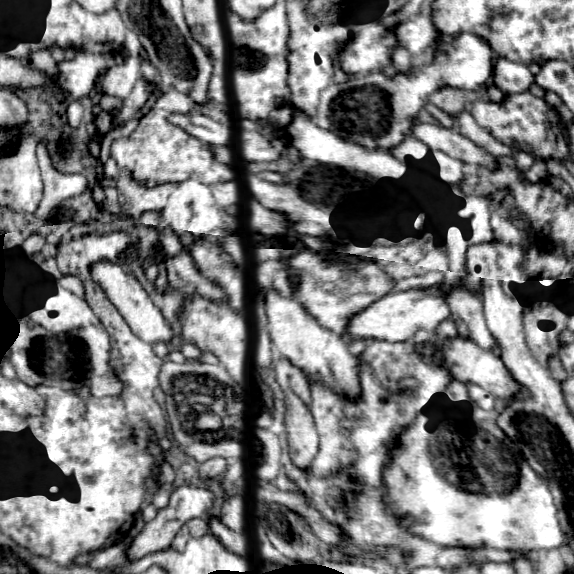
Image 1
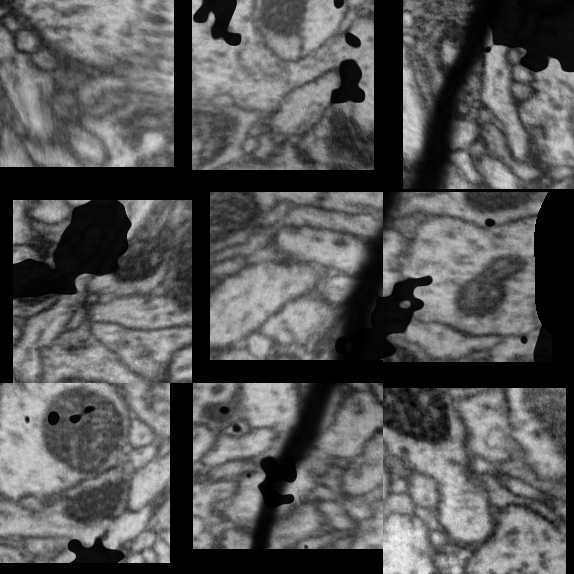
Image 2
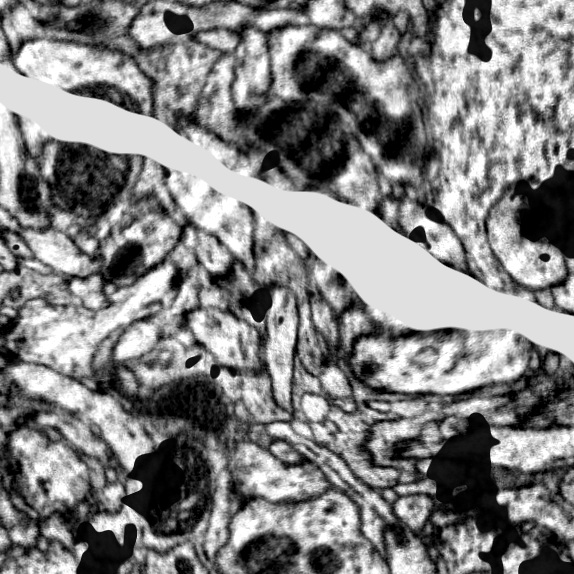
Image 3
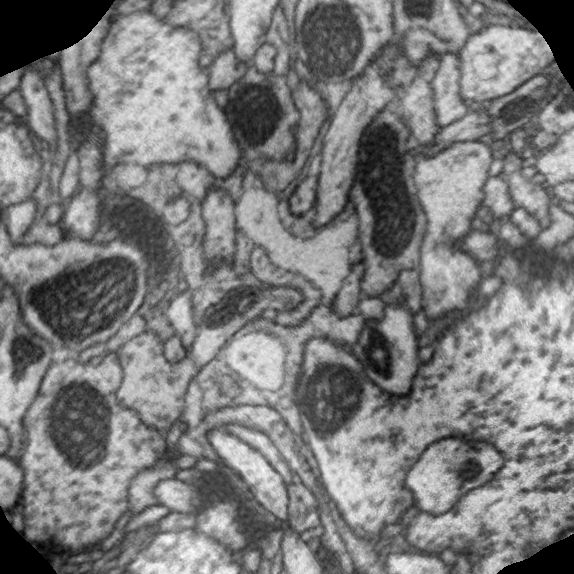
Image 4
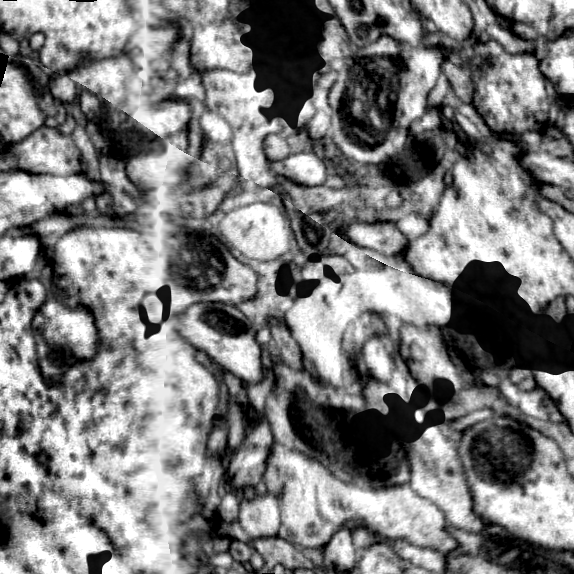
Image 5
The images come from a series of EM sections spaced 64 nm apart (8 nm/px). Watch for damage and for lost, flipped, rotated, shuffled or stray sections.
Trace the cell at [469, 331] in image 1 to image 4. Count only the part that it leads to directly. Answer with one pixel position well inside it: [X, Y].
[226, 68]

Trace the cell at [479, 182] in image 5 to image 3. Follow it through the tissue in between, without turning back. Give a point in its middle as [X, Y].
[59, 335]

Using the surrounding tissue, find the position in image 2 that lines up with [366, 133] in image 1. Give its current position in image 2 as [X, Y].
[386, 402]

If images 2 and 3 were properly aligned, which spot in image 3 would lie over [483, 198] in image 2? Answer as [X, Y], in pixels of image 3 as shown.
[390, 527]

